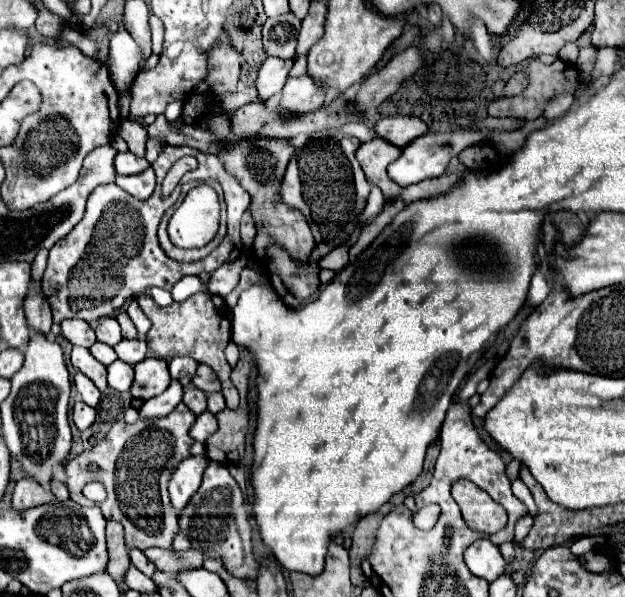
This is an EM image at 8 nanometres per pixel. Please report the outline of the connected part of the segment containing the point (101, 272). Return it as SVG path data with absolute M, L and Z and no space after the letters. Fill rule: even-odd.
M165 146L155 160L155 174L157 188L147 200L137 200L129 196L113 182L97 186L87 200L85 216L81 218L81 222L65 238L57 240L55 246L49 250L49 264L43 276L43 294L51 304L53 322L59 324L65 318L81 318L85 322L101 320L121 308L127 298L137 298L153 286L171 290L173 284L179 282L183 276L213 272L213 268L219 268L227 260L237 260L239 256L243 256L239 220L249 206L249 194L223 168L219 156L203 154L189 146ZM183 156L195 156L199 160L199 168L187 172L185 178L181 178L179 186L189 180L215 178L221 184L227 202L227 236L221 246L217 246L205 260L199 262L175 262L165 256L165 252L161 252L161 246L157 242L157 224L163 212L177 200L177 190L171 196L163 198L161 182L173 162Z

